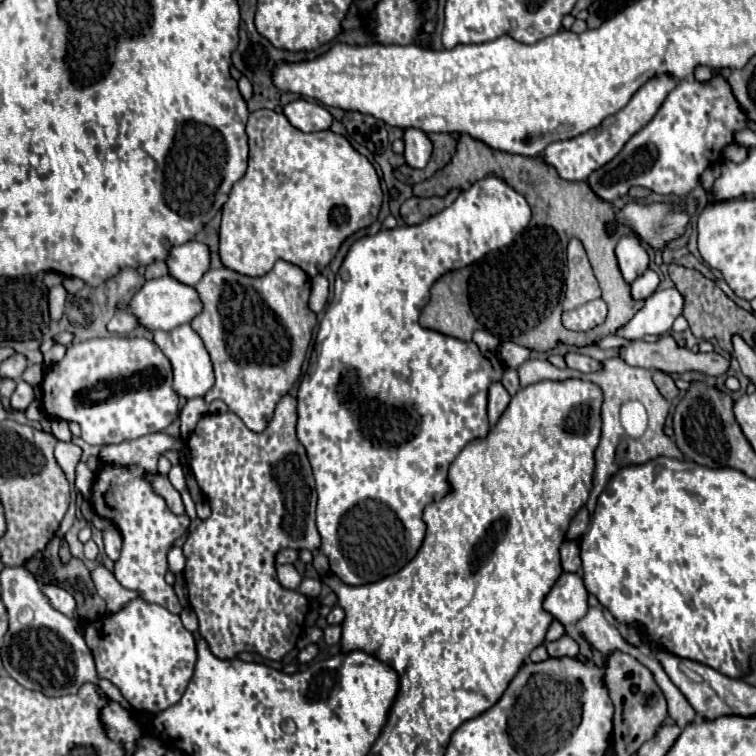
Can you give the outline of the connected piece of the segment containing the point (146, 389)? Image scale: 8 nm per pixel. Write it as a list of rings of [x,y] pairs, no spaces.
[[[104,337],[70,345],[64,359],[48,369],[44,389],[42,403],[48,415],[80,423],[82,439],[90,445],[122,443],[162,431],[178,415],[168,359],[154,341],[144,337]]]

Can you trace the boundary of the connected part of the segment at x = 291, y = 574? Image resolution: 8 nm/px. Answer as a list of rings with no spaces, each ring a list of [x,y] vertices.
[[[278,565],[276,571],[278,571],[278,581],[280,581],[282,587],[286,587],[286,589],[298,589],[302,577],[296,571],[294,565]]]

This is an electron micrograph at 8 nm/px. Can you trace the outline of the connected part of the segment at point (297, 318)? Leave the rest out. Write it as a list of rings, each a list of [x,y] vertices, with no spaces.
[[[276,261],[272,271],[262,277],[246,277],[226,267],[210,269],[194,287],[202,301],[202,311],[192,319],[192,329],[202,337],[212,365],[214,365],[214,387],[206,393],[206,403],[222,399],[232,413],[236,413],[244,425],[252,431],[262,431],[272,419],[278,399],[292,389],[298,381],[306,349],[312,339],[316,315],[308,309],[310,279],[308,275],[286,261]]]

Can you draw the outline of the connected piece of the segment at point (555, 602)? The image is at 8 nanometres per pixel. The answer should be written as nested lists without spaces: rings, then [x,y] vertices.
[[[562,573],[544,599],[544,609],[562,625],[574,625],[588,611],[588,591],[578,573]]]

